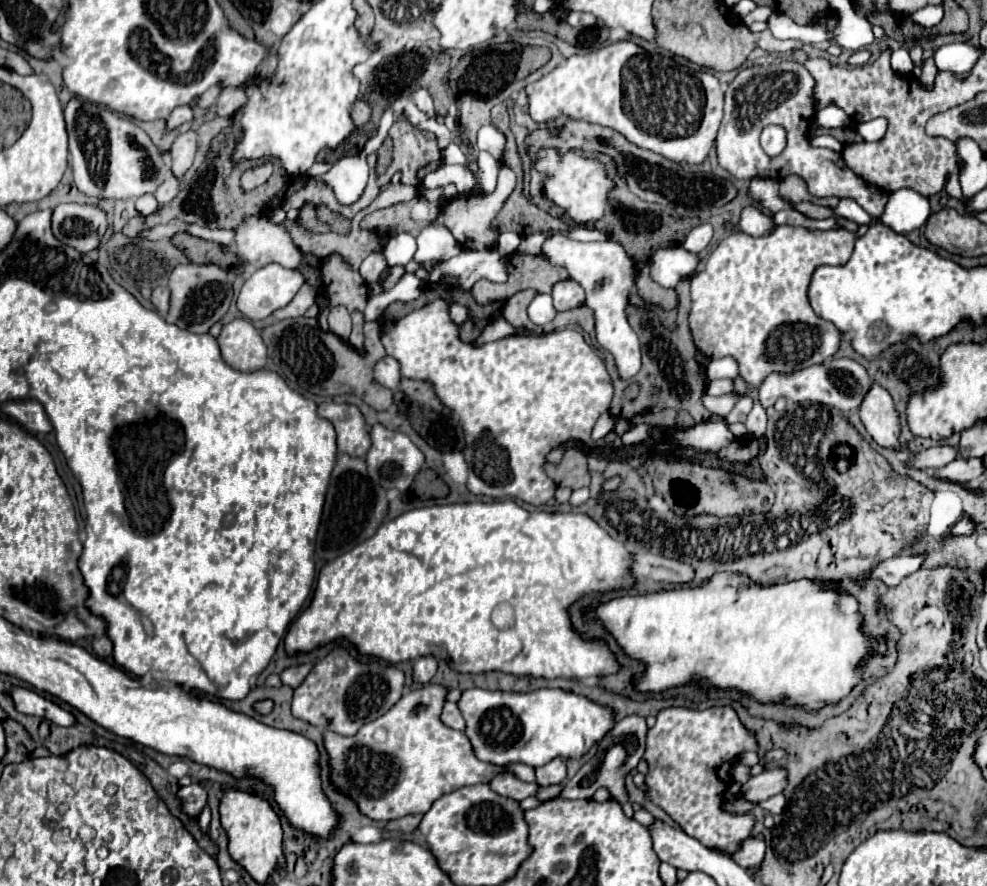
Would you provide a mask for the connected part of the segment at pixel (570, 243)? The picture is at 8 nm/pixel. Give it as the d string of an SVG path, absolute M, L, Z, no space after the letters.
M554 234L542 244L542 256L552 266L566 268L570 280L578 282L584 288L586 292L584 306L588 306L594 312L598 344L614 356L622 380L634 378L642 368L642 350L640 350L638 336L634 334L634 330L630 330L630 324L626 322L628 290L634 286L636 272L634 272L634 262L626 254L624 246L614 240L578 242L562 234Z

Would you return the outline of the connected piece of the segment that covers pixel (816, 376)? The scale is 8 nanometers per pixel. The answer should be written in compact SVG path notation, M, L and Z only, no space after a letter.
M840 358L840 360L826 360L826 364L816 364L808 366L804 370L796 370L790 374L782 372L772 372L760 386L760 404L764 408L774 406L778 398L786 398L792 402L818 402L826 406L834 406L842 412L848 412L852 408L858 408L866 392L870 390L872 380L866 372L864 366L860 366L856 360L850 358Z

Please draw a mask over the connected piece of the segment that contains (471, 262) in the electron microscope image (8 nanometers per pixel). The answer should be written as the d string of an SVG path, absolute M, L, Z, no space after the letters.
M465 249L459 255L438 264L424 282L438 283L445 275L457 277L462 290L470 290L472 284L482 278L499 283L508 279L505 260L496 249Z

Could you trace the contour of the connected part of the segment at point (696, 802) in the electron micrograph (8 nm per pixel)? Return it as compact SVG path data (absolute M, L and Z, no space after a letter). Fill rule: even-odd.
M730 706L710 708L702 712L694 712L688 708L666 708L658 712L654 728L648 730L648 744L644 754L644 758L650 764L650 772L646 774L646 784L648 784L646 796L656 806L664 808L688 836L700 840L708 848L722 848L722 850L734 852L738 850L738 844L750 836L750 830L754 826L754 816L752 814L732 816L732 814L726 814L720 806L722 806L722 792L730 782L728 772L732 764L738 760L738 756L746 750L752 750L752 752L758 750L756 738L752 732L748 732L740 724L736 712Z

